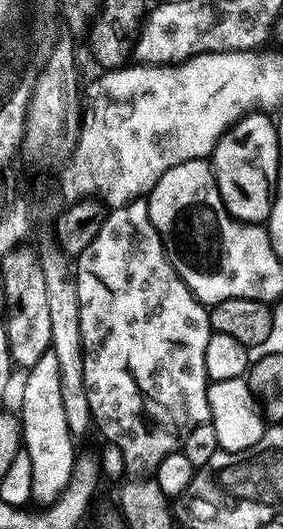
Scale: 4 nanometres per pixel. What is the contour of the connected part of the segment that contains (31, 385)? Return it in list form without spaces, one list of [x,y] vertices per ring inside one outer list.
[[[49,349],[36,360],[36,364],[29,367],[26,378],[26,387],[22,390],[22,414],[20,421],[22,424],[22,440],[24,443],[24,453],[32,460],[32,494],[33,501],[42,506],[51,506],[58,497],[68,488],[72,468],[76,461],[74,454],[75,439],[71,437],[68,422],[65,420],[63,401],[56,391],[61,387],[58,379],[58,365],[53,350]]]

